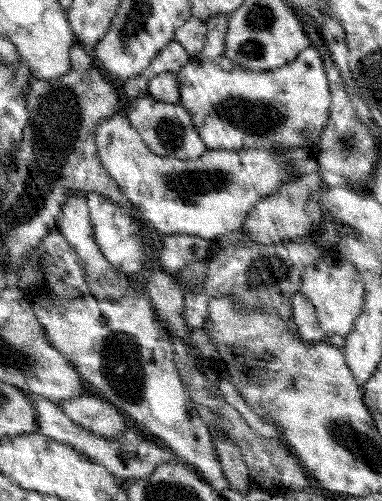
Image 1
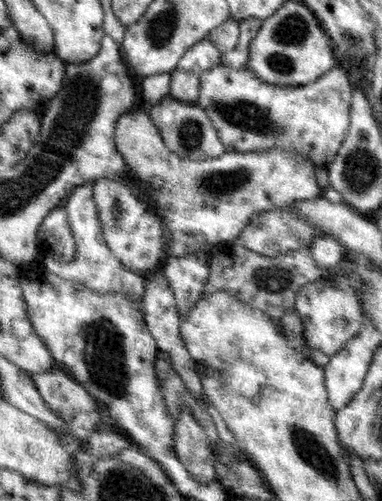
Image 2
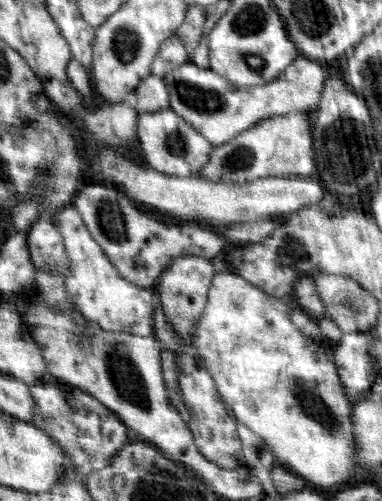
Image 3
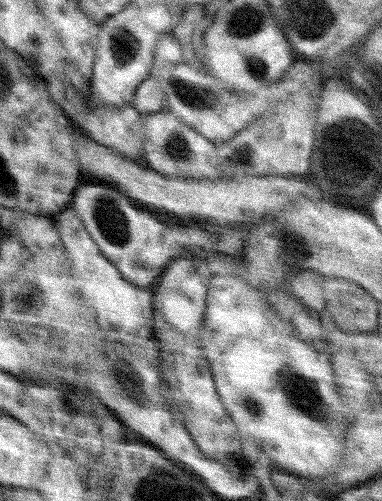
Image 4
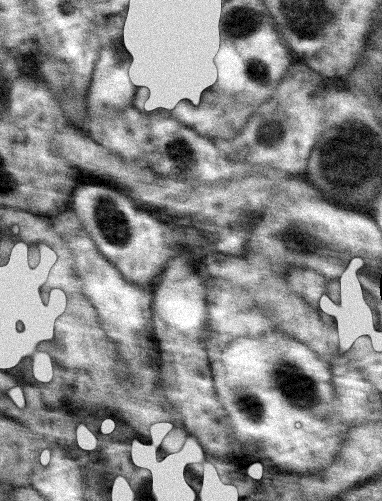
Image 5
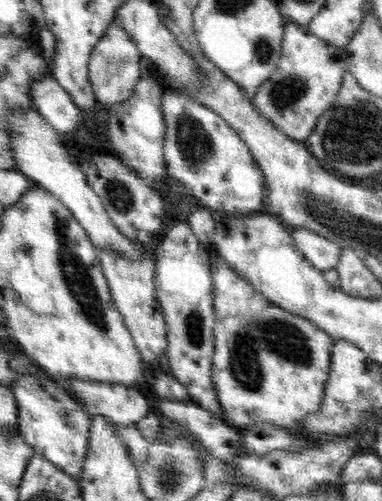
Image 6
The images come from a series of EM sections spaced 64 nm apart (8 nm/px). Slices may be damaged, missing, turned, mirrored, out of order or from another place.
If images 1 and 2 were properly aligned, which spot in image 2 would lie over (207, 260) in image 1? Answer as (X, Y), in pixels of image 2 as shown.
(205, 262)

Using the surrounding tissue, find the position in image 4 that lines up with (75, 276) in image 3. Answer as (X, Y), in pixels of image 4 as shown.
(75, 276)

